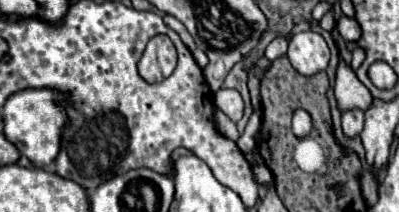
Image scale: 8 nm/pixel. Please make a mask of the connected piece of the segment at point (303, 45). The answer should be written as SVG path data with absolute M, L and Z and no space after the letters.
M308 30L308 32L298 32L290 38L286 56L302 76L312 76L316 72L326 70L330 60L330 50L326 40L318 32Z

